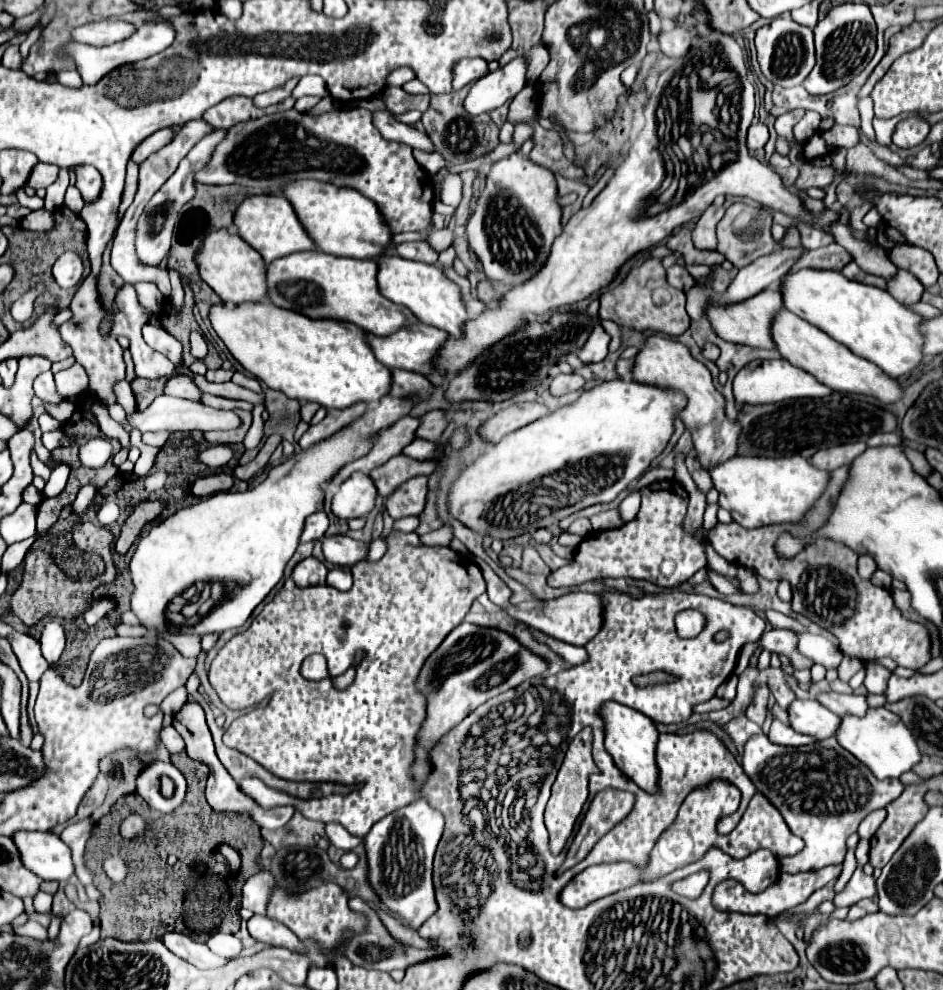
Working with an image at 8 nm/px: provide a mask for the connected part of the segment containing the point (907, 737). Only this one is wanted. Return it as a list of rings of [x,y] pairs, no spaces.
[[[869,709],[865,717],[845,715],[841,727],[835,735],[839,745],[845,747],[851,755],[855,755],[863,765],[871,769],[875,777],[883,779],[899,779],[903,773],[911,771],[921,761],[921,751],[913,733],[903,725],[899,715],[891,713],[889,709]]]

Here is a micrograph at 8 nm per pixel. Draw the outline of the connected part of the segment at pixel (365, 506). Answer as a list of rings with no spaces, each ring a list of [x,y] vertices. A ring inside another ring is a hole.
[[[353,473],[331,499],[331,511],[341,519],[365,517],[375,505],[377,489],[369,475]]]

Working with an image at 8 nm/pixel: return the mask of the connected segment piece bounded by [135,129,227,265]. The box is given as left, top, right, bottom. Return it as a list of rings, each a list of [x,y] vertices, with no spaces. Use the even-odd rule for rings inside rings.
[[[213,129],[211,133],[207,133],[179,163],[177,171],[167,179],[167,183],[151,197],[151,201],[147,203],[139,223],[137,223],[137,257],[141,263],[147,265],[157,265],[163,255],[167,253],[169,245],[171,245],[171,237],[173,237],[173,229],[179,221],[179,209],[183,209],[183,205],[187,201],[191,201],[191,197],[195,197],[195,173],[199,169],[203,169],[203,165],[207,165],[207,161],[211,161],[211,153],[215,151],[215,145],[219,141],[223,141],[223,135],[227,135],[227,129]]]

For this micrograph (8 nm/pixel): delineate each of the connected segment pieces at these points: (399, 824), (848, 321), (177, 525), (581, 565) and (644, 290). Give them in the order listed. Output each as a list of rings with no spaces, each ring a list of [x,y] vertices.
[[[417,799],[415,803],[383,817],[363,839],[349,835],[343,825],[339,827],[337,823],[327,823],[325,835],[331,845],[339,849],[355,849],[363,843],[367,853],[367,881],[377,893],[379,903],[395,913],[405,927],[419,929],[437,911],[431,869],[437,843],[443,835],[443,827],[443,815],[425,799]]]
[[[801,269],[785,276],[779,289],[783,293],[785,309],[819,327],[855,355],[875,363],[887,375],[903,377],[921,365],[925,343],[921,325],[927,319],[899,303],[885,289],[849,281],[839,271],[815,269]]]
[[[383,397],[379,405],[369,407],[363,417],[331,439],[325,439],[307,451],[299,451],[285,463],[273,467],[267,479],[257,487],[245,493],[215,493],[157,523],[145,537],[141,537],[129,563],[133,579],[131,611],[141,625],[153,633],[167,631],[171,623],[165,609],[175,595],[181,595],[187,587],[199,581],[219,581],[225,587],[225,593],[221,603],[211,609],[211,615],[203,617],[195,627],[173,629],[187,635],[205,635],[241,627],[251,617],[253,609],[281,581],[285,565],[299,545],[307,515],[315,513],[317,505],[323,503],[323,485],[329,477],[351,459],[365,455],[371,447],[369,437],[405,417],[409,409],[409,405],[403,407],[395,397]]]
[[[661,481],[641,489],[641,509],[633,521],[623,527],[593,531],[575,551],[573,561],[549,575],[549,585],[571,587],[603,577],[631,577],[645,579],[663,588],[673,588],[691,578],[699,569],[707,567],[703,547],[705,529],[687,533],[683,517],[687,509],[687,491],[677,481]]]
[[[659,257],[645,259],[639,267],[631,269],[627,277],[613,289],[605,289],[599,295],[601,307],[599,317],[611,319],[619,325],[637,329],[637,331],[653,331],[677,337],[689,329],[689,315],[685,311],[685,293],[667,283],[665,267]]]

